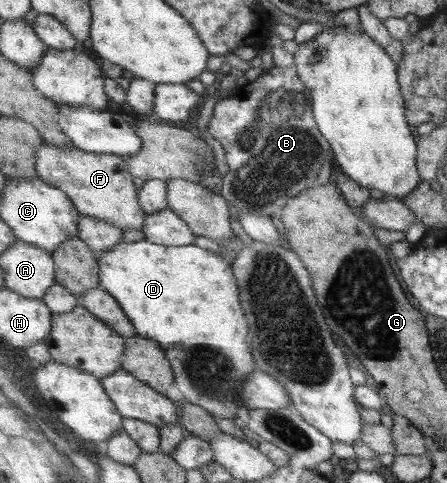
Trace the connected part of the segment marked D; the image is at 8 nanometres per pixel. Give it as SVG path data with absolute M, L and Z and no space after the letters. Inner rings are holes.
M143 237L135 242L120 242L99 255L99 266L101 287L126 312L137 335L157 341L164 350L174 368L175 381L183 398L201 405L218 420L246 418L249 410L243 407L239 399L239 387L256 369L248 345L248 321L240 303L239 283L228 260L194 244L168 247L149 242Z

